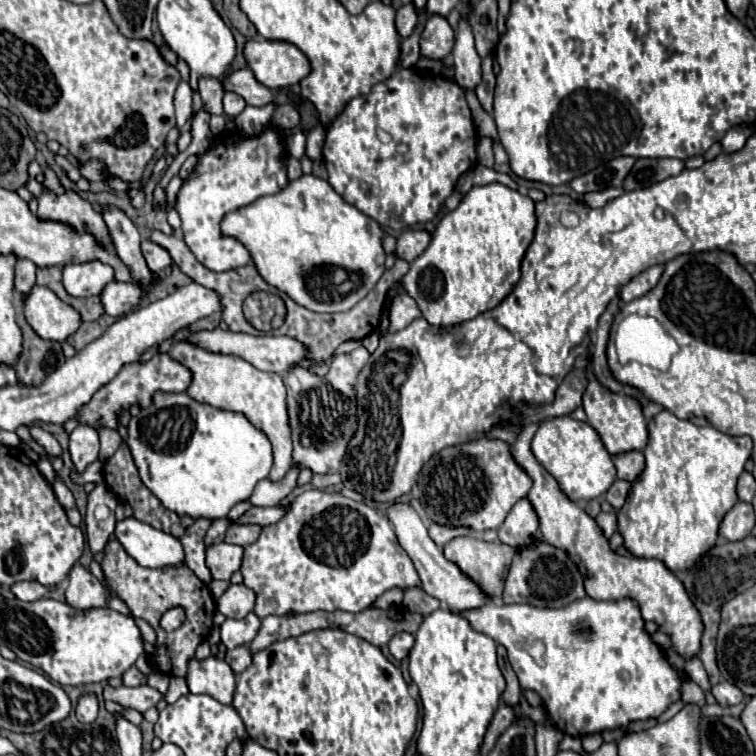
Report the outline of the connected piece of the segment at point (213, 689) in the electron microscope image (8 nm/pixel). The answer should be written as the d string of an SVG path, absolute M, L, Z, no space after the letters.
M212 655L206 659L192 657L188 661L186 683L190 693L206 693L216 701L230 705L236 687L236 677L230 665L222 659L216 659Z

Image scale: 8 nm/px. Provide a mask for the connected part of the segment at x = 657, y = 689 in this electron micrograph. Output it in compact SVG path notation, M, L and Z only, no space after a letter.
M584 597L560 609L536 609L530 605L488 601L482 607L460 611L460 615L472 629L490 635L508 649L508 659L518 675L520 687L532 689L542 697L552 723L566 735L582 737L606 729L620 729L632 721L660 717L670 703L680 701L680 673L668 665L662 651L650 641L644 631L640 609L632 599L596 601Z

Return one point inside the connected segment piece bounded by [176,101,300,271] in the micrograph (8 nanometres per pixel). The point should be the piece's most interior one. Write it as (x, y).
(236, 170)

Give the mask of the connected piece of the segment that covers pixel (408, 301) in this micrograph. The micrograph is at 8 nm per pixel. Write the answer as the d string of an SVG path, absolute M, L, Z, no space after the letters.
M408 293L396 295L390 305L390 325L388 325L386 333L396 333L396 331L404 329L416 317L420 317L420 309L418 309L416 301L412 301L412 297L408 297Z

